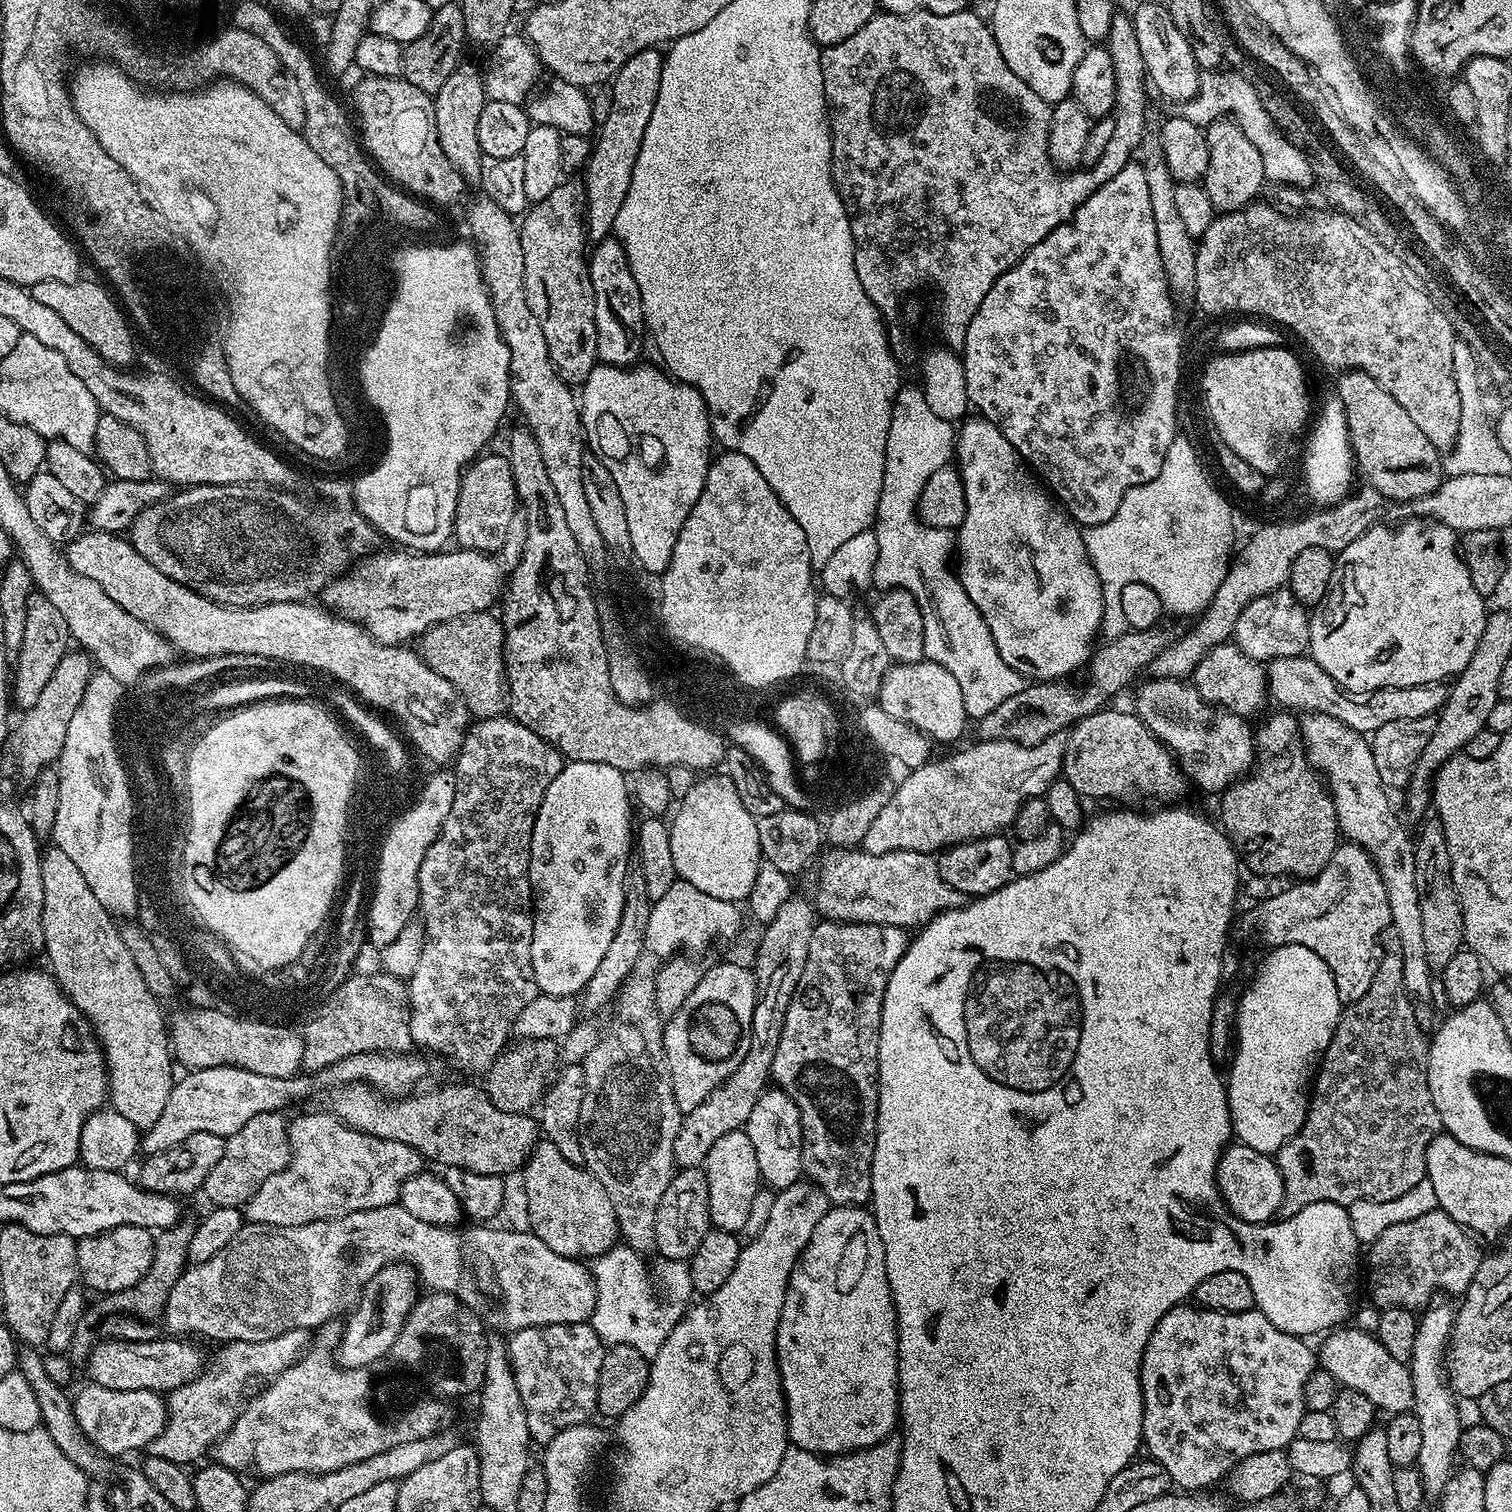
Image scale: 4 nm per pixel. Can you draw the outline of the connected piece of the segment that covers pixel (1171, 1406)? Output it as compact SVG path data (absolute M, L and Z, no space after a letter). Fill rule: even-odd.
M1177 1306L1171 1308L1167 1314L1154 1326L1150 1334L1150 1342L1146 1342L1146 1350L1142 1354L1142 1366L1140 1367L1140 1389L1144 1399L1144 1421L1142 1422L1143 1447L1148 1448L1147 1455L1160 1463L1166 1473L1172 1479L1173 1485L1180 1490L1208 1490L1225 1479L1229 1470L1240 1464L1250 1454L1258 1454L1266 1450L1284 1450L1288 1443L1296 1439L1300 1431L1300 1423L1305 1414L1304 1391L1306 1382L1317 1367L1318 1360L1307 1348L1305 1341L1299 1336L1291 1336L1274 1326L1270 1318L1263 1316L1258 1310L1251 1312L1215 1312L1209 1308L1199 1306Z

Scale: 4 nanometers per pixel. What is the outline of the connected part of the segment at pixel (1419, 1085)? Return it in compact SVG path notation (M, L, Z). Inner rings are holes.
M1388 927L1380 935L1384 953L1380 957L1378 974L1370 982L1370 990L1341 1011L1336 1032L1330 1046L1320 1059L1319 1069L1310 1088L1308 1113L1304 1124L1280 1147L1274 1159L1282 1174L1284 1201L1280 1204L1281 1217L1298 1214L1314 1202L1334 1202L1350 1205L1359 1200L1386 1202L1402 1198L1406 1190L1414 1190L1426 1179L1426 1150L1442 1129L1438 1110L1428 1085L1429 1037L1424 1037L1416 1021L1414 1001L1404 988L1402 958L1398 930Z

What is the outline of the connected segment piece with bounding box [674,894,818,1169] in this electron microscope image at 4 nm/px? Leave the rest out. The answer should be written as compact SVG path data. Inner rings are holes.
M800 894L778 910L778 914L764 929L764 937L756 948L756 1005L752 1019L752 1037L750 1050L742 1058L742 1066L726 1078L723 1086L716 1088L694 1110L683 1113L678 1138L674 1138L674 1154L677 1169L700 1168L710 1154L714 1142L722 1134L739 1132L750 1118L750 1110L758 1102L765 1088L770 1084L770 1073L774 1062L774 1050L778 1050L778 1038L782 1038L782 1022L786 1022L786 1010L790 998L802 978L806 966L806 954L810 950L810 934L818 923L818 913L811 899L803 900Z

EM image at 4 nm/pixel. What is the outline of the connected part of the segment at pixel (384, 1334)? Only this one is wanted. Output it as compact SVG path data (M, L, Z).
M388 1264L371 1273L367 1280L369 1282L360 1296L360 1305L342 1324L338 1349L338 1363L342 1368L369 1369L375 1360L387 1357L394 1342L398 1342L398 1334L402 1334L402 1326L418 1299L418 1277L411 1264Z

